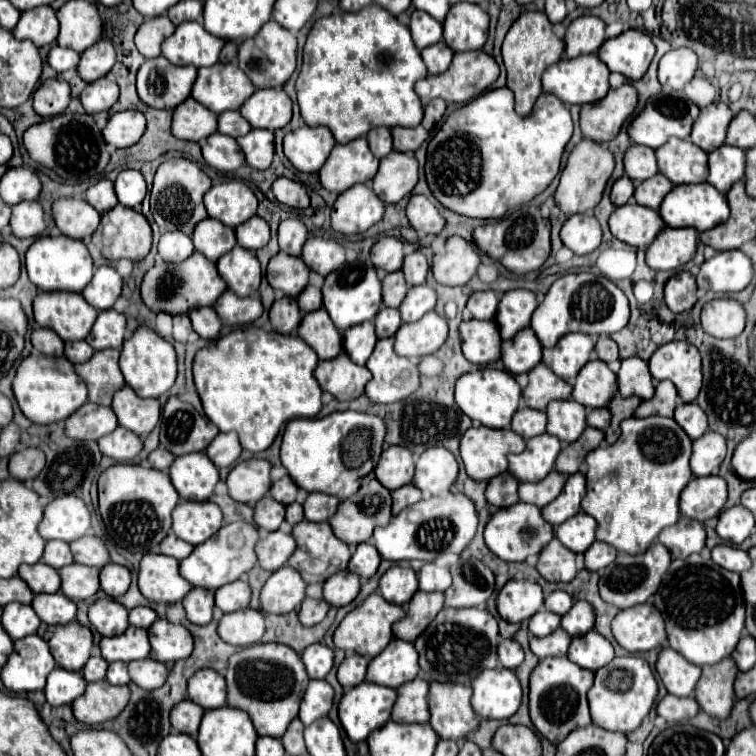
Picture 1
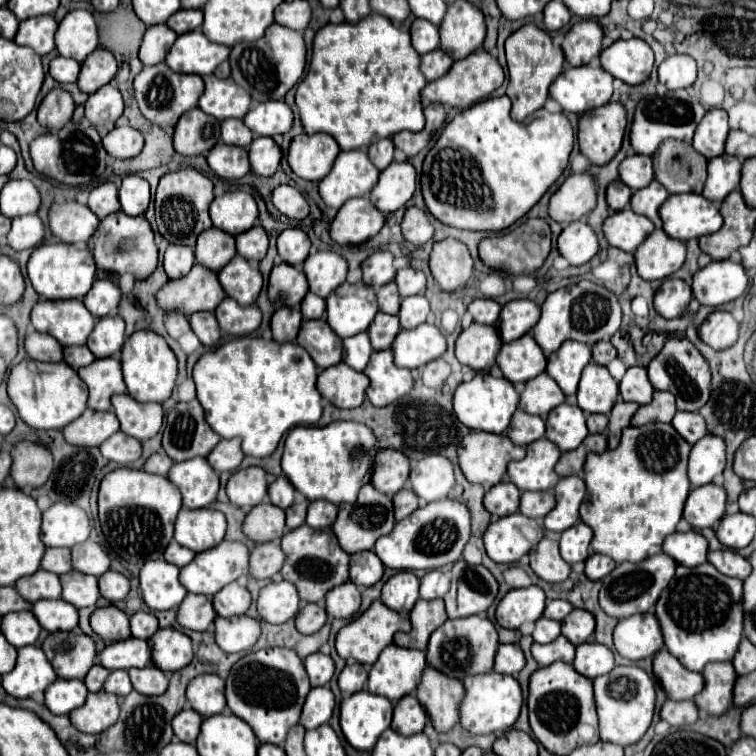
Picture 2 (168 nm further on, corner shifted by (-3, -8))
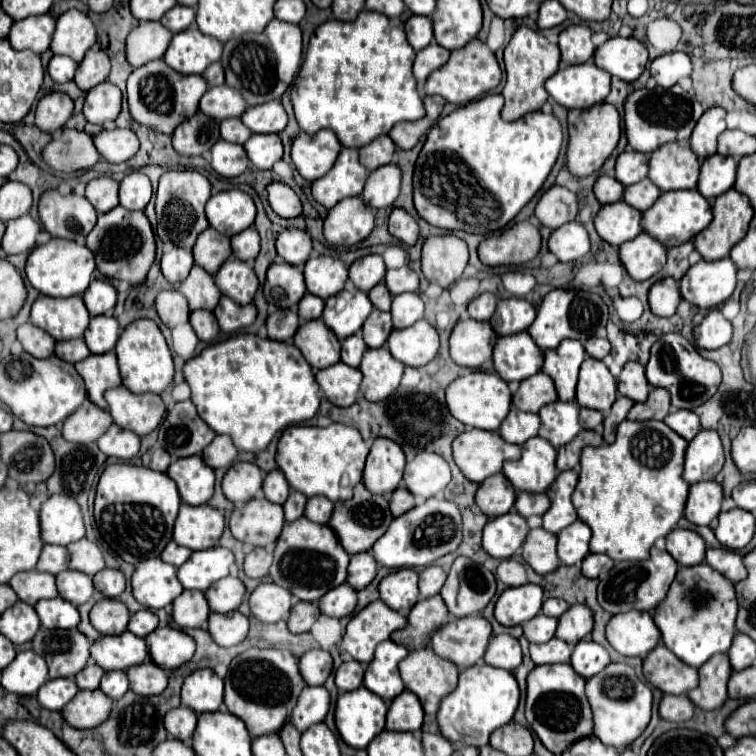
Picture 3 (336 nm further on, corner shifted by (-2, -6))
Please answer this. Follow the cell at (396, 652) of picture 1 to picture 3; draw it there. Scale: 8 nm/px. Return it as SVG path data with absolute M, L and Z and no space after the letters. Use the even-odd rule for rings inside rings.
M387 639L379 643L373 661L367 665L363 685L375 695L379 695L385 703L391 703L405 689L397 665L401 659L407 657L407 653L409 651L405 647Z

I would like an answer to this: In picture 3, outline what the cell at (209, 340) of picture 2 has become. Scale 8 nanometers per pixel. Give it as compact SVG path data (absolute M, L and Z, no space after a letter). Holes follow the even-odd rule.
M193 311L191 313L191 327L195 329L197 337L205 343L213 341L219 333L219 325L217 325L217 319L211 311Z

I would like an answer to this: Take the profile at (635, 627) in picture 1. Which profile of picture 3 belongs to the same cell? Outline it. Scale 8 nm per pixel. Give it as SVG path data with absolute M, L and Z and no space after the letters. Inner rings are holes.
M627 611L613 615L605 627L609 645L627 657L645 657L661 641L659 629L647 611Z

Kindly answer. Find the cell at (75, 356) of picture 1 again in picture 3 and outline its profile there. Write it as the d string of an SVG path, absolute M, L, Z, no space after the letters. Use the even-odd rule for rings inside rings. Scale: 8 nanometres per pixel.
M71 339L71 341L57 341L55 343L55 355L63 361L77 363L79 359L85 359L89 355L89 349L83 339Z

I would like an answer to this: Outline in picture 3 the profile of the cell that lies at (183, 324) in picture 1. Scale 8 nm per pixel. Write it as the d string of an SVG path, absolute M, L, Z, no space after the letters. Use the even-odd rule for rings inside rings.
M171 289L171 291L161 291L155 299L155 305L157 305L157 313L161 317L161 321L173 329L175 325L181 325L181 323L187 323L189 321L189 307L187 307L187 299Z

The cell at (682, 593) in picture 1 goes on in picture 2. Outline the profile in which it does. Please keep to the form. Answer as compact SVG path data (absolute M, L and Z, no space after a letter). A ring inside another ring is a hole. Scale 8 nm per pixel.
M702 563L694 569L688 569L684 565L676 567L676 575L670 581L670 585L662 591L658 603L656 603L656 617L660 621L666 649L690 671L702 671L706 663L714 661L732 661L740 639L742 639L742 581L730 579L722 575L714 565Z

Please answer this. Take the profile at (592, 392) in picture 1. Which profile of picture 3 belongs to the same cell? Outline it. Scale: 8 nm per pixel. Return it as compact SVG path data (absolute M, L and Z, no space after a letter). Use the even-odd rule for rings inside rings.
M587 357L581 363L581 371L579 371L579 383L577 383L579 405L607 413L615 399L617 399L615 377L609 373L603 361Z

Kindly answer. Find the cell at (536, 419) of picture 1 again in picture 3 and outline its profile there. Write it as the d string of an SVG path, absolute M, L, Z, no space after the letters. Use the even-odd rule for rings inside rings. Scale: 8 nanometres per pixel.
M511 407L509 415L505 417L505 421L499 427L499 433L507 443L521 445L527 439L537 435L539 425L541 423L539 423L539 417L535 413L525 413L525 411L519 411L519 409Z

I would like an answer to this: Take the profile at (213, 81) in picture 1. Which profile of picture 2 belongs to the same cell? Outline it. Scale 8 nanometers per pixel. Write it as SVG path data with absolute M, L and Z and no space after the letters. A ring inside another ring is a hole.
M208 75L204 77L204 83L206 87L198 101L198 107L204 113L216 117L218 121L228 117L244 119L252 103L248 91L244 91L232 77L220 79L216 75Z

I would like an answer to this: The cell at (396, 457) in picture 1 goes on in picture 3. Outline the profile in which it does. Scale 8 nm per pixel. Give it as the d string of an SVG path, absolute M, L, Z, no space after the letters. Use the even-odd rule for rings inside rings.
M377 437L373 439L365 463L363 485L375 495L391 495L403 479L403 469L405 469L403 449L387 437Z

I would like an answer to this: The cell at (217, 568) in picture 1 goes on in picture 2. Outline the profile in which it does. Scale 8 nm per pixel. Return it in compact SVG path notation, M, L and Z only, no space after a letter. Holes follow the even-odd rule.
M222 541L216 547L198 553L180 569L180 583L190 593L212 597L224 585L248 573L250 547L242 541Z

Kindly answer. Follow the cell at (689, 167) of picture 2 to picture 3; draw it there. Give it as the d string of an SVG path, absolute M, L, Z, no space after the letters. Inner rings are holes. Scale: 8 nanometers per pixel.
M667 143L651 153L649 179L661 191L675 189L697 189L699 159L687 145Z

